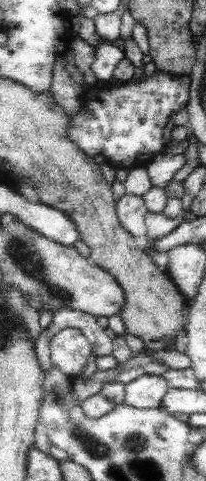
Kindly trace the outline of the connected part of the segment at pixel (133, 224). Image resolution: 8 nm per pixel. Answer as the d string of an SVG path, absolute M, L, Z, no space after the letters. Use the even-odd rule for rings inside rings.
M125 192L116 201L116 214L121 225L138 241L147 234L144 224L147 212L142 196Z

